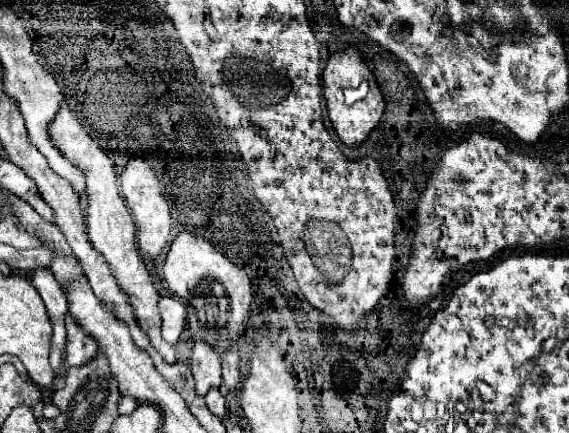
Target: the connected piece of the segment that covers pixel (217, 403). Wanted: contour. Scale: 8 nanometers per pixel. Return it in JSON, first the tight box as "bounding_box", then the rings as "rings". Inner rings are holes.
{"bounding_box":[204,387,226,417],"rings":[[[214,387],[212,391],[208,391],[208,395],[204,395],[204,399],[206,399],[208,409],[210,409],[216,417],[220,417],[220,415],[224,415],[224,413],[226,413],[226,407],[224,407],[226,399],[222,397],[222,393],[220,393],[216,387]]]}

